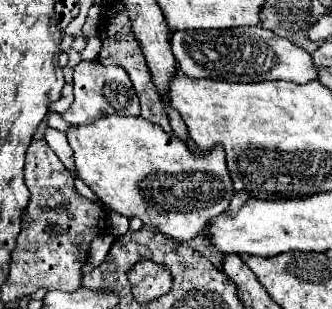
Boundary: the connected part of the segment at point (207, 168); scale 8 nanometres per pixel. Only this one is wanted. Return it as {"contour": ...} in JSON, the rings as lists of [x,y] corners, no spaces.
{"contour":[[[109,115],[97,119],[91,125],[71,127],[67,131],[67,139],[73,147],[77,175],[109,209],[125,217],[139,217],[145,225],[163,231],[163,235],[175,241],[189,241],[197,233],[201,233],[211,217],[227,211],[231,197],[235,195],[233,181],[225,163],[225,151],[221,145],[215,145],[211,151],[203,151],[201,155],[187,141],[167,135],[159,125],[141,117]]]}

